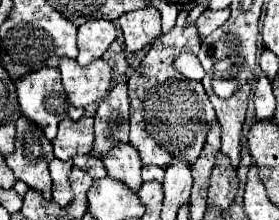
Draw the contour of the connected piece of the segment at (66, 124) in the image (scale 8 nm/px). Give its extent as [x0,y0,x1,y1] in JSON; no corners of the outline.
[53,115,93,161]

